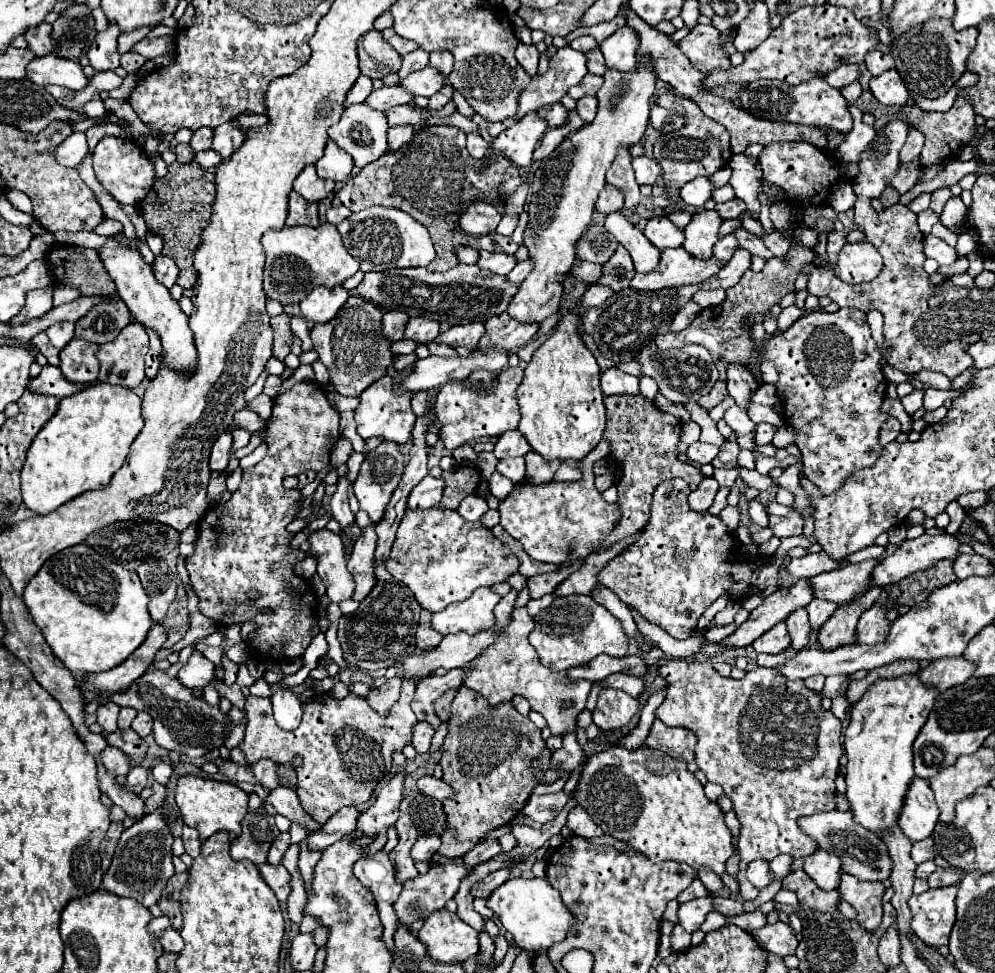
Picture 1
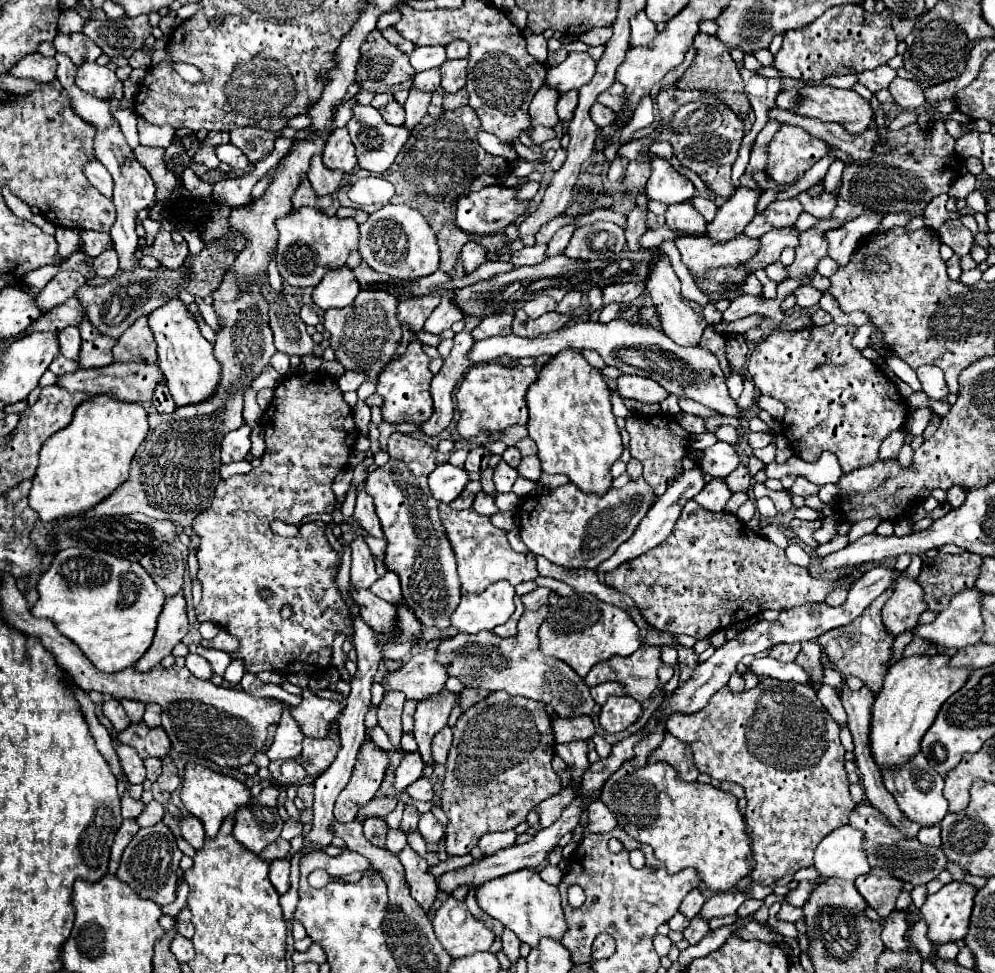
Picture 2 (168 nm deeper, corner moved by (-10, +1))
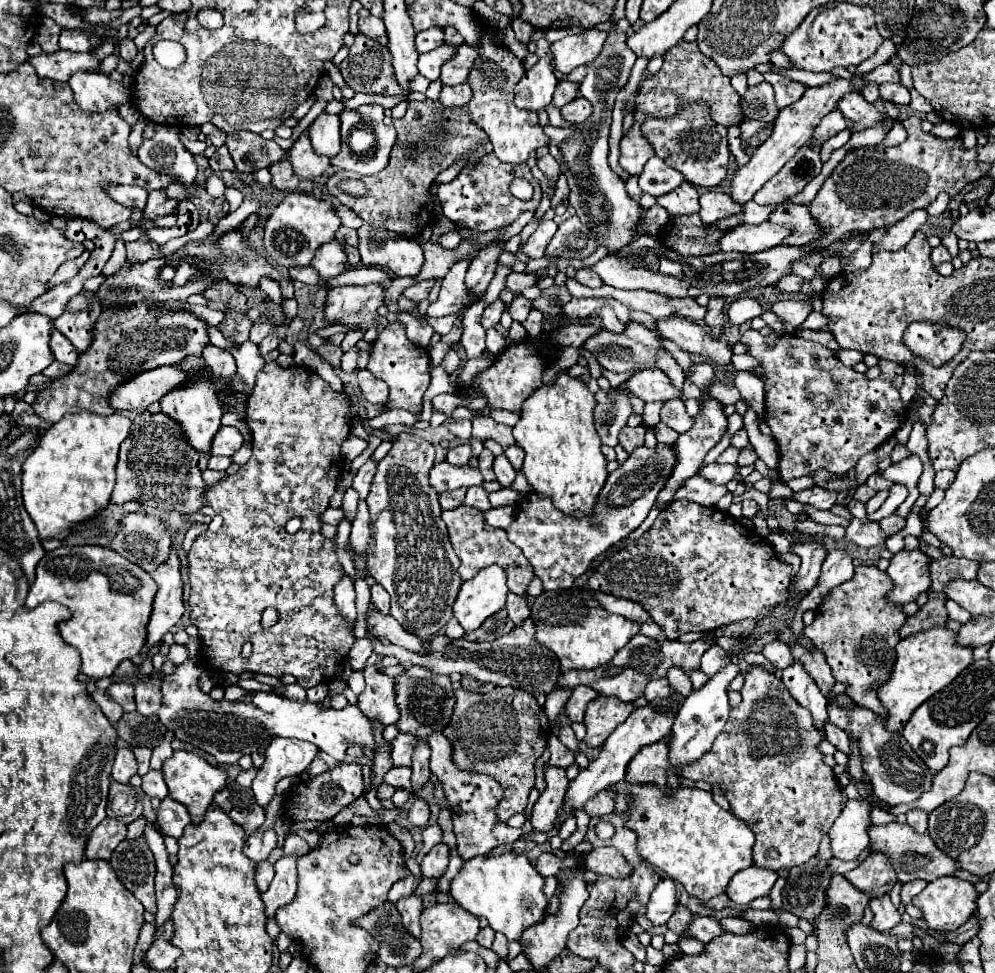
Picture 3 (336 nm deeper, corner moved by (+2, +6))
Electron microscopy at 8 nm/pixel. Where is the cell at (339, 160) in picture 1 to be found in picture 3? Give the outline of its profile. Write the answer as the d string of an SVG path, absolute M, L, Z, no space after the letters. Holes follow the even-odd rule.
M321 113L309 127L309 139L311 145L315 149L317 155L325 155L325 157L335 157L339 153L339 117L337 115L329 115L329 113Z

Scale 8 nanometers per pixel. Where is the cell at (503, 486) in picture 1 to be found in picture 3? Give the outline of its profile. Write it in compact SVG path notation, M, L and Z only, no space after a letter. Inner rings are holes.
M483 449L483 453L479 455L479 471L483 475L485 481L495 481L495 475L493 475L493 453Z

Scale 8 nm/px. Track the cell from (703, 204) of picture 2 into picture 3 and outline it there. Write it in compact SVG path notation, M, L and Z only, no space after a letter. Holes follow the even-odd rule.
M707 191L699 197L699 203L701 203L701 219L703 223L715 223L723 217L729 217L729 215L735 215L735 213L741 213L743 207L735 205L727 193L719 193L719 191Z

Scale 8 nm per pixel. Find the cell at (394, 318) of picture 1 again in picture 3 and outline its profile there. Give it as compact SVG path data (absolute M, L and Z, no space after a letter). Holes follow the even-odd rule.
M421 281L421 283L417 283L417 285L407 287L407 289L403 291L403 297L411 299L413 303L421 303L421 301L425 301L425 299L429 297L433 285L435 285L435 281Z

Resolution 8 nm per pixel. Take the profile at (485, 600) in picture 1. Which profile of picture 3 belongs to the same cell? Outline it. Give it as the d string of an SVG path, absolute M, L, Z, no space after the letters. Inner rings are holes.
M491 565L461 585L453 603L453 617L467 633L475 631L489 615L503 609L507 593L503 569Z

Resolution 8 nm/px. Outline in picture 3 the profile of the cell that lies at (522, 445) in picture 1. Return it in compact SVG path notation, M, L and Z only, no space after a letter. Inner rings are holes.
M497 455L497 457L495 457L493 469L495 469L497 481L499 481L503 487L509 487L511 481L515 479L515 469L511 467L511 463L509 463L509 459L507 459L505 455Z

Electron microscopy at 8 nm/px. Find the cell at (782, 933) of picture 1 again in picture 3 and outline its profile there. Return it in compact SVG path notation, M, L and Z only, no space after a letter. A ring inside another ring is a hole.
M707 915L707 917L697 917L697 919L689 925L689 933L685 933L685 935L695 937L695 939L699 939L701 943L709 943L711 939L715 939L715 937L719 937L719 935L723 935L723 933L725 933L725 931L723 931L721 923L719 923L715 917Z

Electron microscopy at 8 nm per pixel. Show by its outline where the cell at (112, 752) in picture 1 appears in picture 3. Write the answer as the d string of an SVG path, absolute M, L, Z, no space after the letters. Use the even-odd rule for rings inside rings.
M119 749L115 755L115 763L113 763L113 773L111 777L117 783L129 783L129 779L137 773L137 761L131 749Z

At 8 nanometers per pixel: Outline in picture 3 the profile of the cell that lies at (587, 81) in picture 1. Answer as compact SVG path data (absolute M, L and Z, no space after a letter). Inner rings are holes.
M701 107L701 113L689 115L687 109L679 109L671 117L647 117L641 123L643 137L651 143L655 153L673 169L685 175L693 185L713 189L719 187L727 175L729 163L729 145L727 145L727 127L717 125L709 117L709 107Z

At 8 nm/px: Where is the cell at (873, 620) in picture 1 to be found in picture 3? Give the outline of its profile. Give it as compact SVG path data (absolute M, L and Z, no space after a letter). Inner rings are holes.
M923 551L895 553L887 569L893 589L885 595L891 605L905 605L919 597L919 593L929 589L929 557Z

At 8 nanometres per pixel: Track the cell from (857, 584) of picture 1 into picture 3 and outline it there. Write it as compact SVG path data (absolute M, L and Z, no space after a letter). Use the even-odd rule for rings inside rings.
M673 501L665 507L651 529L629 547L605 559L589 577L587 585L593 591L623 597L641 603L651 619L665 631L667 639L677 639L687 631L715 631L721 625L743 619L759 619L763 607L783 603L791 585L791 565L779 561L775 549L765 537L753 535L739 519L715 507L699 507L693 501Z

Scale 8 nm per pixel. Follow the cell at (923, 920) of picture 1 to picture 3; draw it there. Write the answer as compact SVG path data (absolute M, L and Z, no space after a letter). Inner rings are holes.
M939 877L913 897L913 905L921 909L929 929L947 933L959 929L973 915L977 895L979 893L969 881Z

